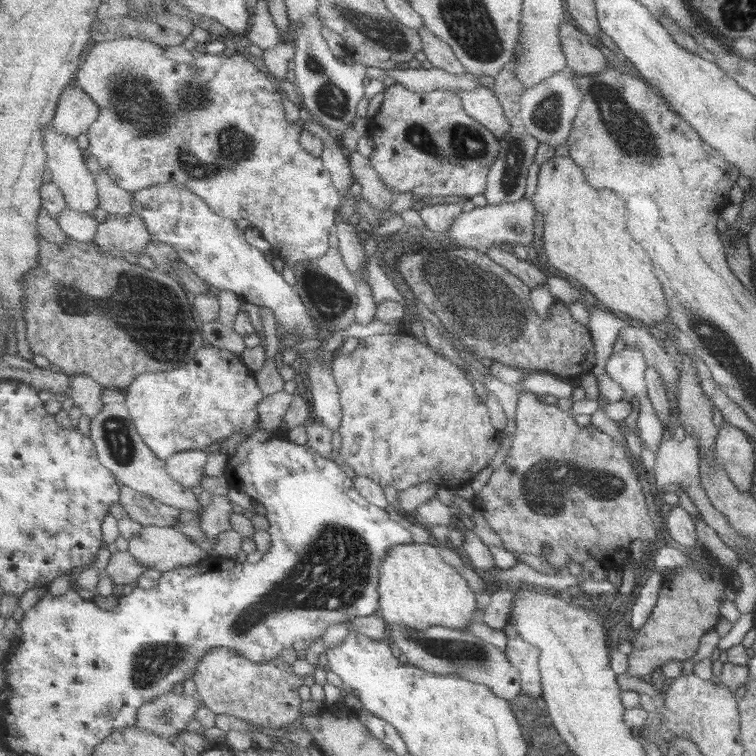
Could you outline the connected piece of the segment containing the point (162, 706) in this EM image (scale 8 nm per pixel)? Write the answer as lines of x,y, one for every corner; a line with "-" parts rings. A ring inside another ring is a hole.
170,691
158,696
138,711
138,728
146,728
158,736
179,738
197,719
203,699
190,694

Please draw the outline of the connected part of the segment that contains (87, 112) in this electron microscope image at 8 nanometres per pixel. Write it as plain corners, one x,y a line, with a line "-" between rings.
75,83
65,90
60,99
55,125
62,134
76,138
82,134
88,136
100,116
100,103
85,88

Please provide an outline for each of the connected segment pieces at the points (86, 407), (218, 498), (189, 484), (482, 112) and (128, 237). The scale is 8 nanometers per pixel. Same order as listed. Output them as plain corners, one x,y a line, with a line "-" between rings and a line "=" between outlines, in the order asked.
75,375
70,377
73,380
72,401
70,404
82,408
84,415
90,417
92,422
102,414
105,408
103,402
103,388
91,377
=
213,495
213,502
204,508
200,518
212,544
216,543
216,534
234,530
231,520
235,514
234,505
227,495
=
186,451
172,456
168,461
168,472
174,480
184,484
186,488
198,488
206,475
209,451
=
480,84
472,91
458,93
463,98
465,109
470,115
486,125
498,139
504,139
513,130
514,124
508,118
504,105
493,88
=
134,210
130,215
109,213
106,221
100,223
96,243
108,255
124,256
126,251
146,255
148,243
152,241
152,233
148,230
146,219

